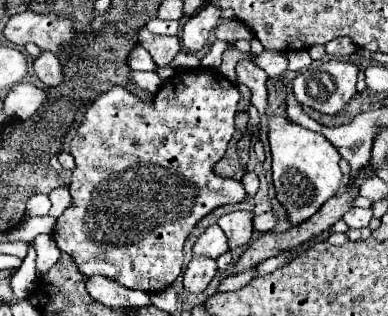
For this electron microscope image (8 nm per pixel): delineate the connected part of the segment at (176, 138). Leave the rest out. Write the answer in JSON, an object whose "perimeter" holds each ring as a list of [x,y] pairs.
{"perimeter":[[[204,68],[198,70],[182,70],[180,74],[176,74],[172,78],[172,84],[166,82],[160,92],[156,94],[154,100],[150,102],[142,102],[138,98],[134,98],[130,92],[126,92],[124,88],[112,88],[110,92],[102,94],[96,102],[92,102],[92,106],[86,110],[82,124],[78,126],[78,132],[74,136],[74,140],[70,142],[70,154],[76,160],[76,174],[70,182],[70,196],[76,202],[76,206],[64,210],[64,214],[58,218],[52,238],[56,242],[56,246],[60,248],[60,252],[66,252],[72,256],[72,260],[76,262],[78,270],[84,276],[108,276],[118,280],[122,286],[130,288],[130,290],[144,290],[144,292],[160,292],[164,288],[168,288],[182,272],[182,260],[184,260],[184,242],[188,238],[188,234],[194,230],[194,226],[212,210],[224,206],[224,204],[238,204],[244,200],[246,192],[244,186],[238,180],[232,178],[220,178],[214,174],[214,164],[218,160],[222,160],[226,146],[234,134],[234,114],[236,114],[236,104],[240,100],[238,88],[224,76],[220,76],[218,72],[210,72]]]}

